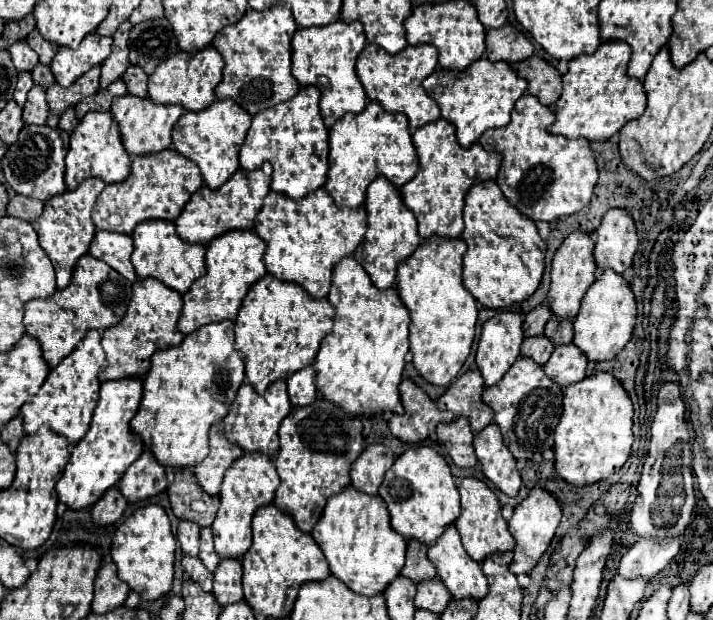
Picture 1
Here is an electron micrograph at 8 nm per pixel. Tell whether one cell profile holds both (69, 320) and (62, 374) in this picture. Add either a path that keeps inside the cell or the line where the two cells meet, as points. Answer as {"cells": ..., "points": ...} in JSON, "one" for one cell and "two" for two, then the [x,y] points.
{"cells":"two","points":[[50,369],[54,369],[67,355],[73,352],[73,349],[85,338],[87,331],[96,329],[102,334]]}

